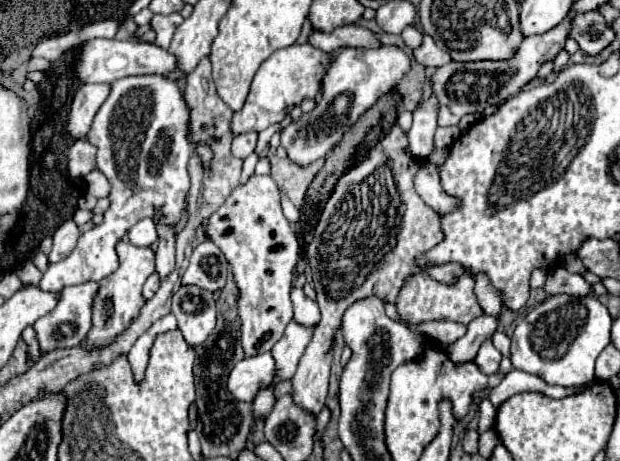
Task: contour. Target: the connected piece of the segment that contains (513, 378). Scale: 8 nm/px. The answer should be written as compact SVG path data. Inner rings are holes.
M512 370L504 376L504 380L494 388L494 390L484 390L484 392L478 392L476 394L476 404L480 402L482 396L490 396L492 404L498 408L502 402L506 402L510 396L514 394L520 394L520 392L540 392L548 398L566 398L566 396L572 396L572 394L578 394L582 392L584 388L592 386L592 382L584 384L584 386L576 386L576 388L564 388L564 386L550 386L546 384L542 378L534 376L534 374L526 374L522 370Z

